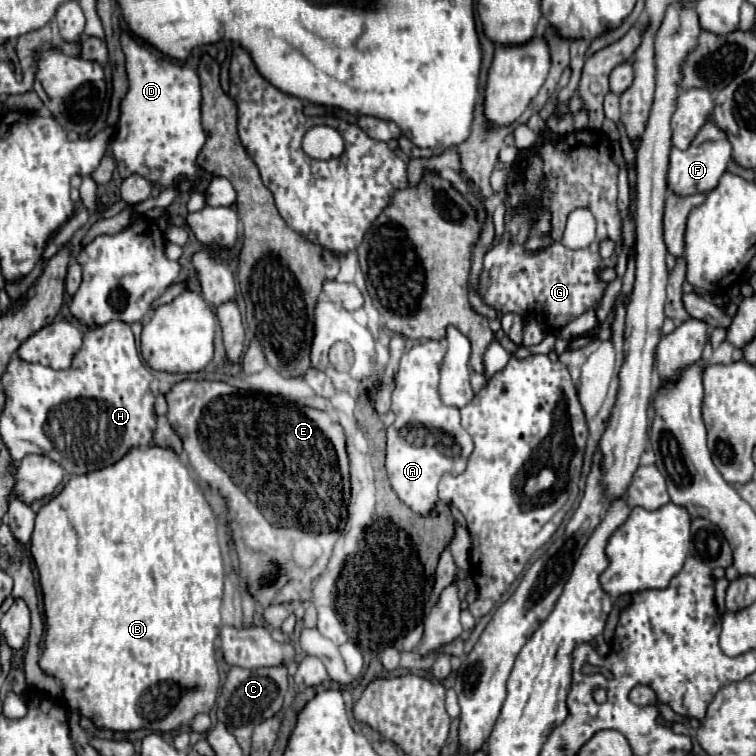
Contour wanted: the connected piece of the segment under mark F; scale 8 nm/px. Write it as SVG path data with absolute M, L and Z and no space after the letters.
M709 121L693 139L691 147L687 151L681 151L677 147L671 149L669 155L669 173L667 173L667 187L675 195L695 195L695 193L709 193L719 185L721 175L727 169L727 163L731 159L731 145L727 141L727 135Z

